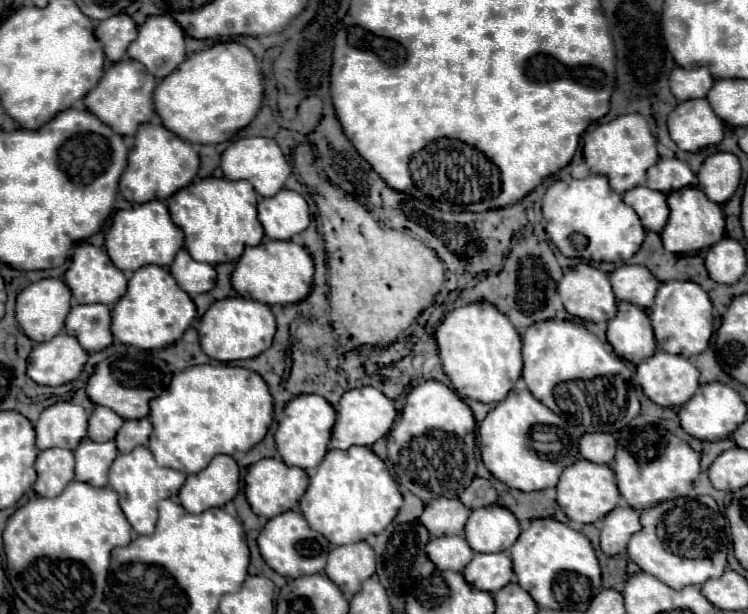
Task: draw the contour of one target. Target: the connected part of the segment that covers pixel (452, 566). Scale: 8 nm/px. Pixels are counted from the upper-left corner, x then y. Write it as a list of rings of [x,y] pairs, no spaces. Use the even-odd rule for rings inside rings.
[[[461,536],[433,538],[425,546],[425,552],[429,554],[431,562],[439,570],[457,570],[457,572],[463,572],[463,568],[475,556],[475,552],[469,548],[465,538],[461,538]]]

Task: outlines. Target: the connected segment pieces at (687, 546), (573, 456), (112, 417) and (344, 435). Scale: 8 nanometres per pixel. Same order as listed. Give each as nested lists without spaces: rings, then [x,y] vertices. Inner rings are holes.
[[[711,496],[691,498],[673,498],[669,502],[661,502],[649,510],[641,512],[641,530],[633,534],[627,546],[629,558],[647,574],[653,574],[667,586],[681,590],[689,584],[703,584],[709,578],[719,578],[727,566],[727,534],[725,534],[725,518],[717,508],[717,502]]]
[[[511,390],[505,400],[501,400],[481,422],[479,426],[479,446],[481,446],[481,458],[487,470],[507,484],[509,488],[521,490],[521,492],[533,492],[543,488],[553,488],[559,482],[561,472],[571,466],[577,458],[577,446],[567,434],[567,424],[561,416],[553,414],[545,404],[541,404],[529,390]]]
[[[95,406],[91,418],[89,418],[89,438],[95,442],[107,442],[113,440],[117,430],[123,426],[123,418],[115,414],[111,408]]]
[[[363,386],[363,388],[349,390],[343,394],[339,408],[337,408],[337,422],[331,434],[331,448],[347,450],[353,444],[371,446],[391,430],[395,418],[397,418],[397,410],[393,406],[393,400],[389,400],[377,388]]]

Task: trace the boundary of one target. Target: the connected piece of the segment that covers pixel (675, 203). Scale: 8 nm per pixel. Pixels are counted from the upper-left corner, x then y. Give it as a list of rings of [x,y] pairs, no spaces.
[[[687,186],[685,190],[675,190],[667,196],[671,214],[669,220],[661,232],[665,250],[673,254],[699,254],[713,246],[713,242],[719,242],[725,236],[725,218],[719,204],[711,202],[701,188]]]

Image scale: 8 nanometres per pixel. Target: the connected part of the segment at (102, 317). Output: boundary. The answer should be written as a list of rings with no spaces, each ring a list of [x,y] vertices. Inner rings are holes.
[[[105,304],[73,306],[69,318],[65,320],[65,332],[73,334],[89,354],[105,350],[113,342],[109,306]]]

